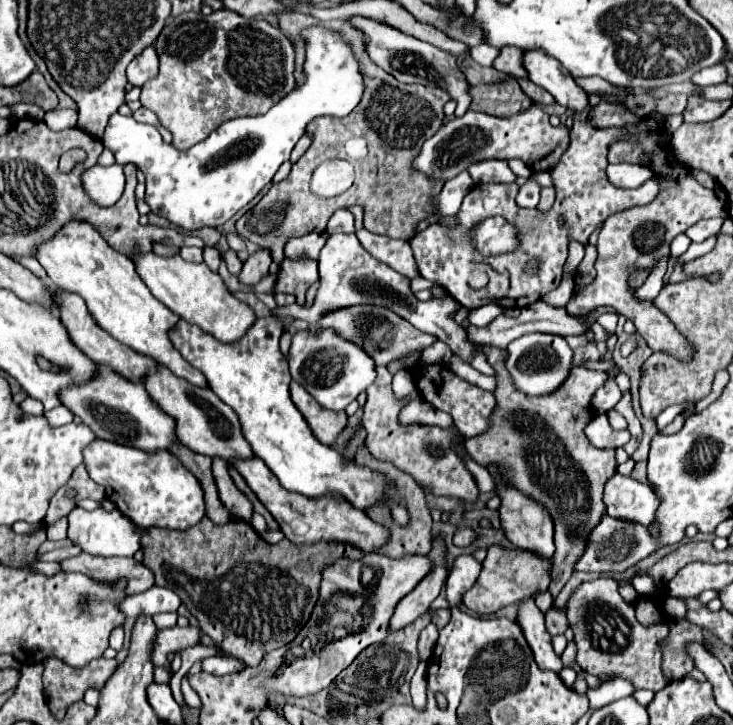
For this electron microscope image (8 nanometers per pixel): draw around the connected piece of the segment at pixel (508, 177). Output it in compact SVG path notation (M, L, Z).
M490 159L490 161L480 161L468 169L470 177L474 183L514 183L516 175L510 171L506 161Z

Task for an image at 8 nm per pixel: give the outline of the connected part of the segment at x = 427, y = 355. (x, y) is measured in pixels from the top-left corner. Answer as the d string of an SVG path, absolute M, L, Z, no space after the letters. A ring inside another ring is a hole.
M436 341L432 347L428 347L426 351L422 351L422 359L426 363L442 363L446 364L453 355L449 346L446 343Z

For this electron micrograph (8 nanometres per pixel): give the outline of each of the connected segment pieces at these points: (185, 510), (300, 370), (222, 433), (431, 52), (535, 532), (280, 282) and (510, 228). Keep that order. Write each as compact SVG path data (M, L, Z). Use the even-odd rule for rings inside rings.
M96 439L84 449L84 465L88 467L90 477L106 489L106 499L112 499L112 503L116 503L116 507L124 515L128 515L138 527L168 527L186 531L186 527L194 527L204 517L204 491L198 479L170 451L144 453L134 447Z
M304 329L296 331L292 337L292 345L288 351L290 375L296 383L300 383L322 407L332 411L342 411L354 401L368 385L376 379L374 359L362 351L360 345L350 343L338 331L328 329Z
M160 367L158 373L144 379L144 387L150 393L150 397L176 419L176 435L180 443L184 443L192 451L200 451L200 455L206 457L218 457L226 463L232 459L252 459L252 447L248 447L248 441L242 435L242 427L238 421L238 415L218 399L218 395L212 389L200 389L192 383L178 379L172 375L166 367Z
M356 15L356 17L350 19L350 25L366 35L366 39L368 39L366 41L366 53L368 53L368 57L378 67L382 67L386 73L394 75L402 83L420 83L420 85L440 87L440 89L448 91L448 95L458 103L456 113L454 113L456 117L462 117L470 109L470 103L472 103L470 83L466 81L464 73L460 71L454 55L450 55L448 51L442 51L442 49L434 47L428 41L420 41L420 39L416 39L412 35L406 35L404 31L400 31L396 27L390 27L386 23L374 21L374 19L366 19L366 17ZM398 55L402 55L402 63L396 63ZM394 63L396 63L396 67L394 67Z
M494 475L494 481L498 485L498 495L502 499L502 507L500 507L500 519L502 519L502 529L506 531L506 537L520 549L528 549L528 551L536 551L544 557L554 555L554 525L552 519L548 515L548 511L538 505L534 499L522 495L520 491L516 491L514 487L508 487L500 477Z
M300 255L296 259L284 257L280 263L274 293L292 293L296 297L296 303L305 307L306 291L310 285L318 281L318 261L310 259L306 255Z
M504 217L480 221L472 227L470 233L472 233L474 249L484 257L510 253L510 251L516 251L516 247L520 247L516 225Z

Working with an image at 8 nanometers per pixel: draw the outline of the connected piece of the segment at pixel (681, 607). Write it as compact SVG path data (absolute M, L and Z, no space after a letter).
M666 597L662 601L662 611L666 611L666 615L670 617L682 617L686 613L686 605L676 597Z

